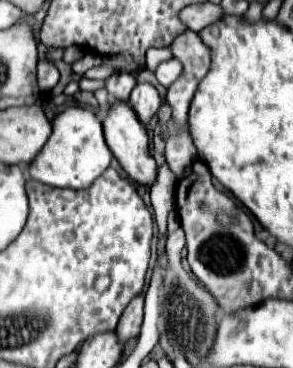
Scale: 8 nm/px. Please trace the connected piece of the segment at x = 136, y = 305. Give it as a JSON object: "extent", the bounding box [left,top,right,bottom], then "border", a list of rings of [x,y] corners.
{"extent":[116,292,144,342],"border":[[[140,292],[138,296],[134,296],[130,300],[130,304],[124,308],[116,332],[120,336],[122,342],[126,342],[128,338],[134,338],[140,334],[140,324],[142,324],[142,316],[144,316],[144,292]]]}

